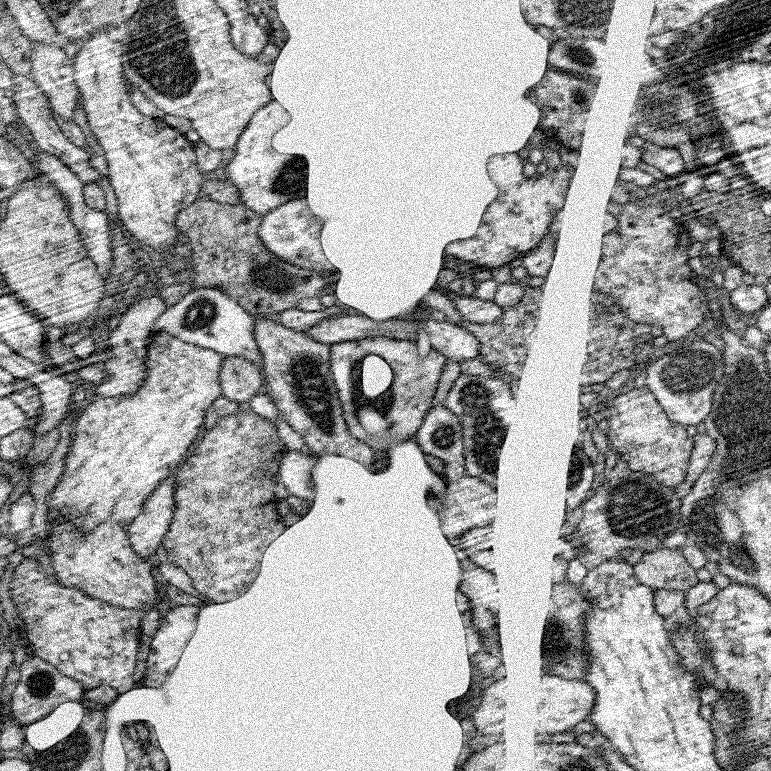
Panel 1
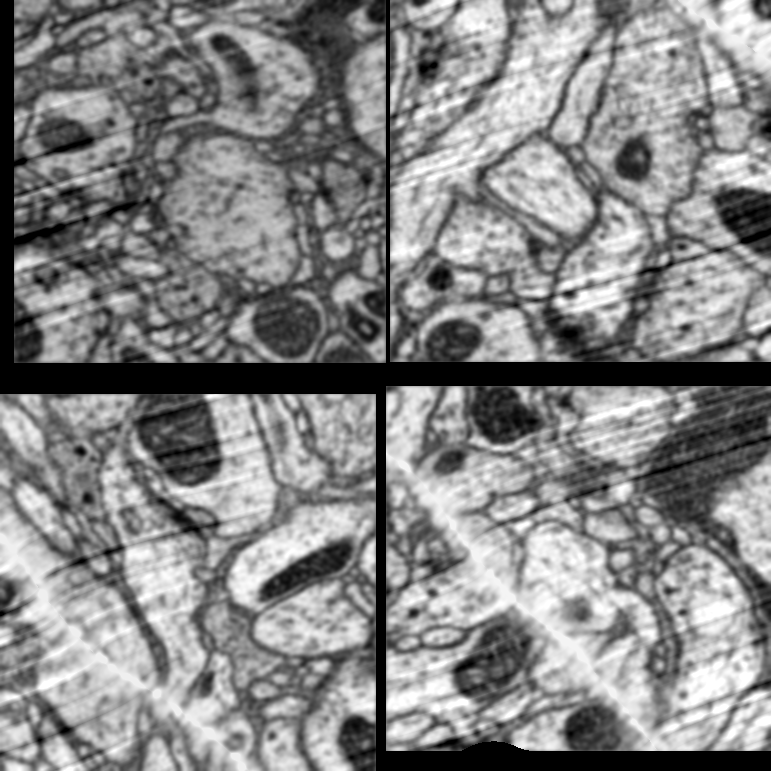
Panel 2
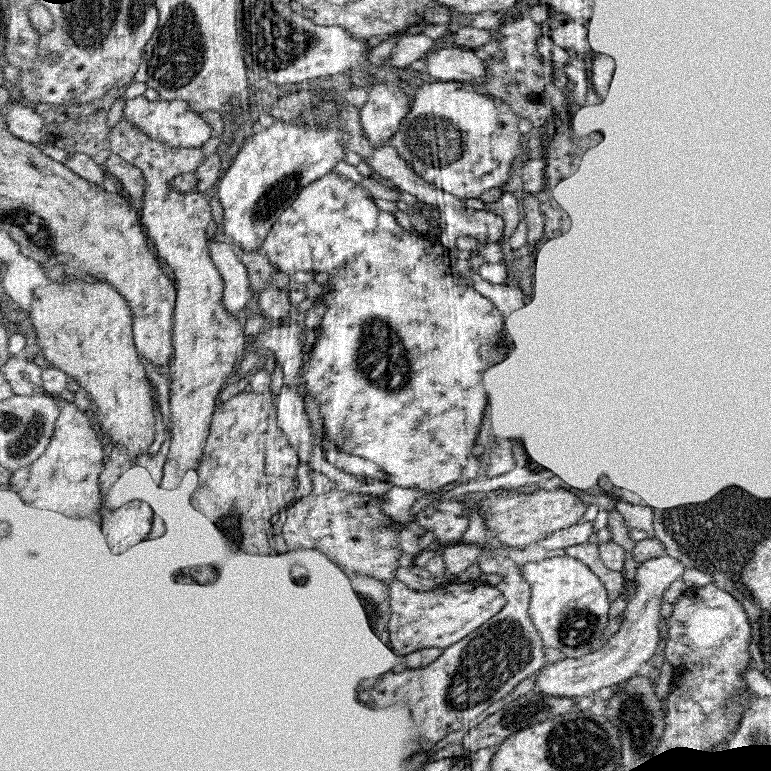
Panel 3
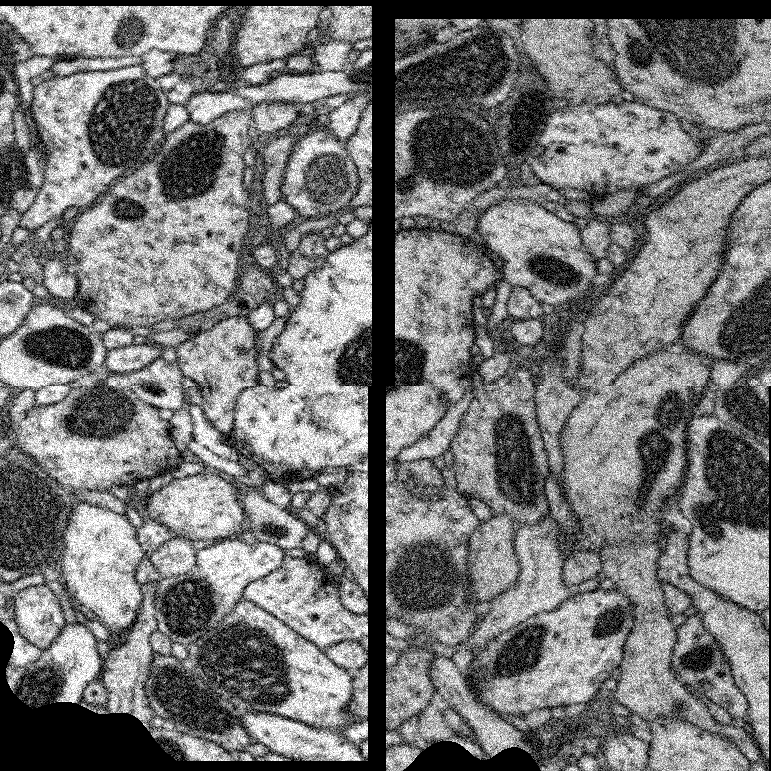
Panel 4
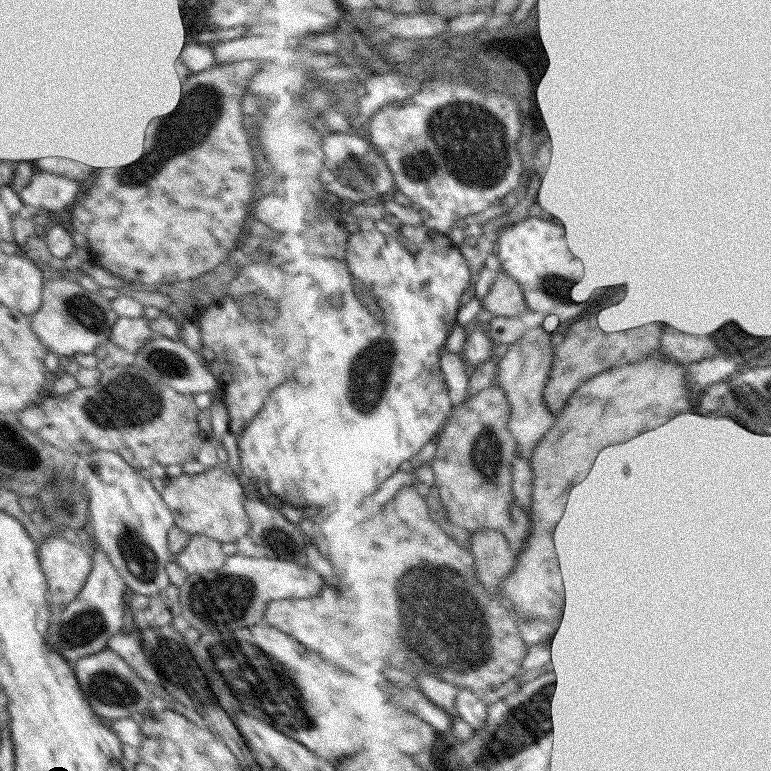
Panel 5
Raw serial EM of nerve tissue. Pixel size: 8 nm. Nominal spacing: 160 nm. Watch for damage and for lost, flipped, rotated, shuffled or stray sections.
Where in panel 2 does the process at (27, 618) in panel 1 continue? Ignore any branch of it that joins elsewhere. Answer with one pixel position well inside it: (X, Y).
(477, 236)

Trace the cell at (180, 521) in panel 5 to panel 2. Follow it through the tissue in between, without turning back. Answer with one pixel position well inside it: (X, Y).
(469, 479)

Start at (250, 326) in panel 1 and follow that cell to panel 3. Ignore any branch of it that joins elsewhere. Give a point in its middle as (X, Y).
(239, 291)

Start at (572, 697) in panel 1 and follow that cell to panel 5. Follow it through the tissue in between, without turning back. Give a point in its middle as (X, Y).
(132, 520)

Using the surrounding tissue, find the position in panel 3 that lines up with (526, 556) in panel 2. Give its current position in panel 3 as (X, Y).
(548, 588)

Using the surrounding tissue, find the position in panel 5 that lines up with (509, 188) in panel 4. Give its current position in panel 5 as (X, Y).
(513, 194)

